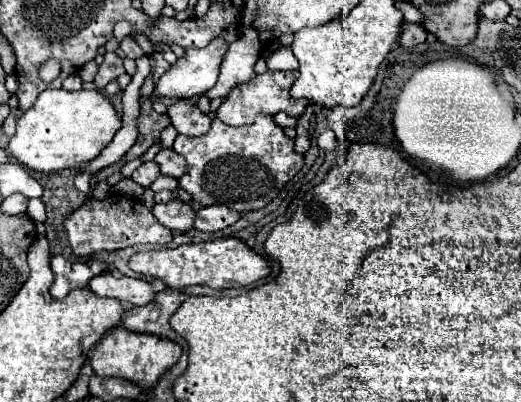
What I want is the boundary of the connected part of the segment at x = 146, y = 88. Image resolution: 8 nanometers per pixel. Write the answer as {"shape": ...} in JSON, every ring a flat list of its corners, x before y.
{"shape":[[150,56,151,73,150,76,146,76,142,90,140,90,140,94,142,94,142,106,140,106,140,116,138,116,138,130,140,130,140,136,142,136,142,138,126,152,124,162,142,156,142,154,160,138,160,132,170,124,168,114,158,114,158,112,152,108,152,102,150,102,150,96,152,96,152,92,154,92,155,88,155,83,152,79,154,65,155,63]]}

